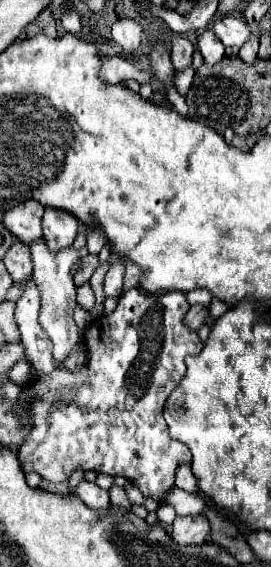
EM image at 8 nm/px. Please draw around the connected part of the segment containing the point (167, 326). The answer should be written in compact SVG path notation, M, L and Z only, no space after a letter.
M132 288L132 290L126 290L120 300L118 300L118 306L116 310L106 318L98 318L96 322L92 322L92 326L86 330L84 334L84 344L86 344L86 364L78 370L78 372L68 372L66 368L56 368L56 372L52 372L52 376L46 376L46 378L36 378L30 388L26 386L26 396L32 400L32 432L28 434L26 442L22 444L20 452L18 452L18 458L20 458L20 464L22 464L22 470L24 472L38 472L44 480L48 482L62 482L66 478L70 478L70 474L80 466L84 470L94 470L98 474L110 474L110 476L124 476L126 480L134 482L140 492L144 496L152 496L152 498L160 498L166 490L170 490L174 486L174 474L178 470L178 466L182 464L192 464L192 454L188 450L186 444L182 442L174 442L168 434L168 426L164 424L164 418L162 418L162 408L164 408L164 402L166 398L172 394L172 390L176 388L176 384L180 384L180 380L184 378L186 374L186 356L196 356L204 346L202 342L198 340L196 332L190 332L184 324L182 324L182 316L186 314L186 310L190 308L188 300L186 300L186 294L184 292L166 292L162 296L146 296L142 290L138 288Z

